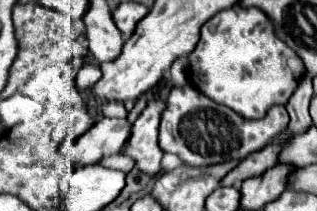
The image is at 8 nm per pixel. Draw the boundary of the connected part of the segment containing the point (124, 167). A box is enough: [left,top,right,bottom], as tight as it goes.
[100,152,134,172]

